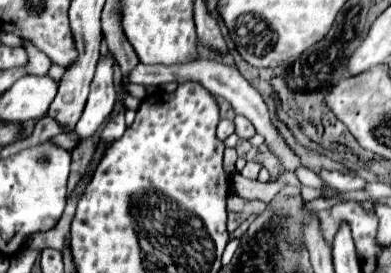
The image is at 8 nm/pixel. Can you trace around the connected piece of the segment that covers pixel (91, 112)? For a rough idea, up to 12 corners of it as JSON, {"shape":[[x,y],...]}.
{"shape":[[115,58],[98,61],[83,117],[75,133],[95,135],[107,123],[117,97]]}

